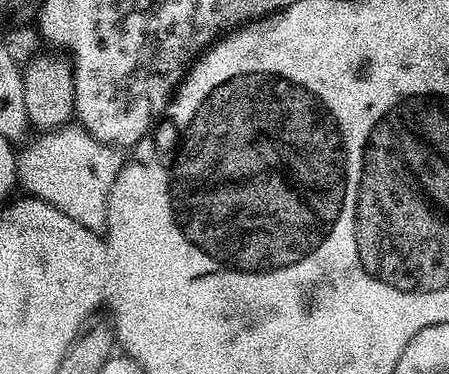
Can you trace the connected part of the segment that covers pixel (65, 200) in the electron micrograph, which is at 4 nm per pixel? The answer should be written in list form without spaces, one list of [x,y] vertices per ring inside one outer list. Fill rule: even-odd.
[[[79,125],[58,127],[35,136],[37,139],[16,161],[16,178],[29,196],[62,209],[66,217],[78,221],[86,229],[100,233],[108,222],[110,189],[124,164],[124,157],[117,148],[100,143]]]

